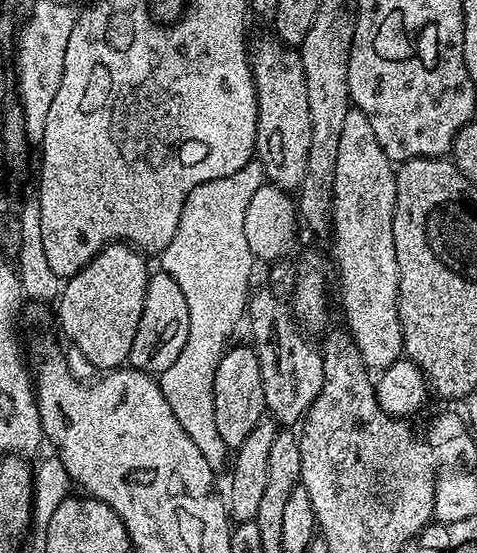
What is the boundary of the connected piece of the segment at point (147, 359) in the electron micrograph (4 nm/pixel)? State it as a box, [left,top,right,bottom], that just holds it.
[129,271,188,375]

